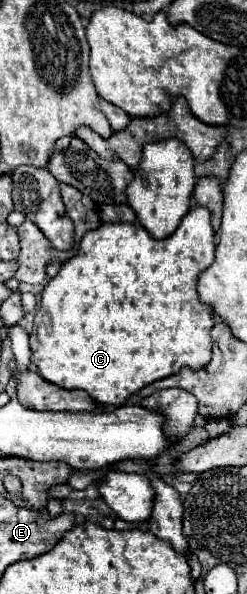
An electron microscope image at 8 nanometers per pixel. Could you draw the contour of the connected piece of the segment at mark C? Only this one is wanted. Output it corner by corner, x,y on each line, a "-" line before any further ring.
195,205
189,213
181,219
179,227
173,235
165,239
153,239
139,223
101,223
101,227
89,231
79,247
79,253
61,265
61,271
49,279
43,289
39,311
35,313
35,331
33,331
33,347
31,347
31,361
39,367
39,375
63,389
83,389
87,391
97,403
101,405
123,405
133,393
143,389
145,385
169,377
177,373
181,367
201,369
207,359
211,359
211,327
215,325
215,313
209,305
199,301
197,295
197,277
203,269
207,269
213,261
215,251
215,231
211,227
209,209
203,205

